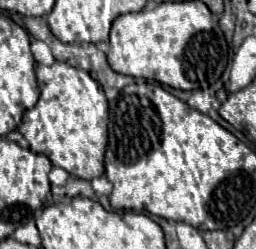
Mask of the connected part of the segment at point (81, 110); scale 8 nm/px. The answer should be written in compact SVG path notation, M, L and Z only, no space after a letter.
M54 62L52 66L36 66L36 78L40 96L36 106L26 110L22 116L22 122L18 130L28 140L30 150L36 154L44 154L50 158L54 166L60 166L68 170L68 174L82 178L82 180L94 180L104 176L104 156L108 143L108 100L104 96L104 90L98 82L90 78L88 72L80 72L74 66L66 62Z

